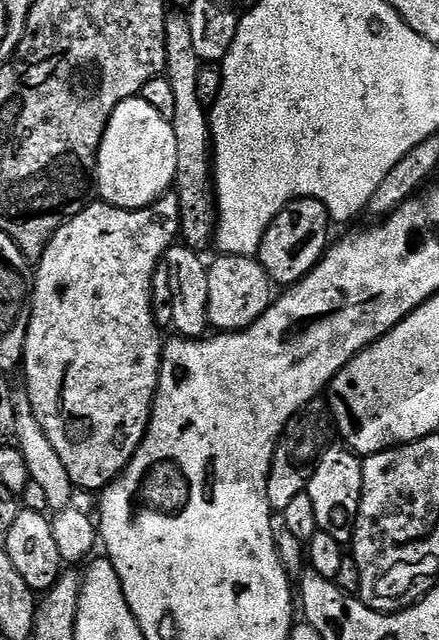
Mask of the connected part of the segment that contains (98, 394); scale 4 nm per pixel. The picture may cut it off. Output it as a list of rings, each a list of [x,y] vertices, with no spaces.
[[[166,194],[149,208],[127,210],[112,208],[104,202],[90,203],[81,209],[76,216],[66,219],[61,228],[53,233],[49,245],[40,260],[35,264],[35,275],[31,285],[31,307],[29,310],[29,329],[25,339],[25,392],[29,405],[33,408],[33,416],[43,426],[43,434],[47,434],[47,442],[55,446],[55,454],[59,454],[59,462],[67,466],[67,474],[71,478],[74,489],[85,492],[100,493],[109,487],[131,462],[131,458],[141,445],[141,439],[149,428],[149,418],[153,411],[153,397],[157,394],[157,379],[161,373],[161,353],[163,339],[157,331],[159,325],[153,317],[153,271],[162,263],[163,257],[178,239],[181,230],[181,211],[176,195]]]

